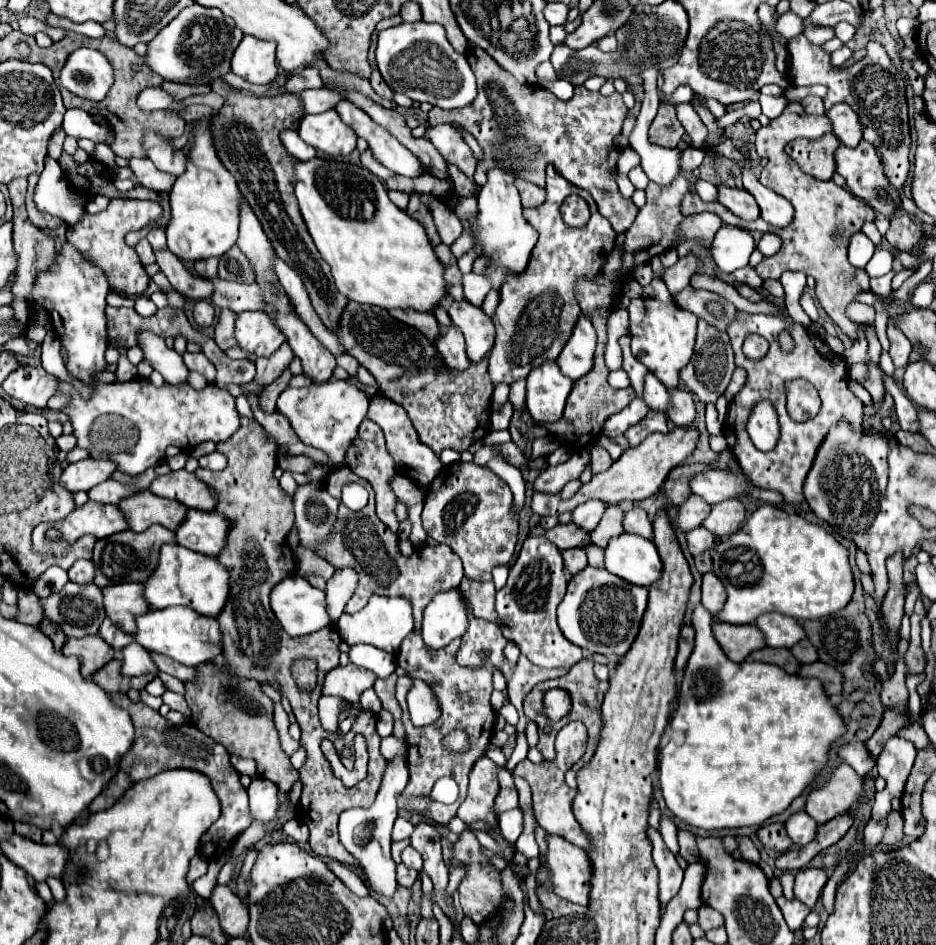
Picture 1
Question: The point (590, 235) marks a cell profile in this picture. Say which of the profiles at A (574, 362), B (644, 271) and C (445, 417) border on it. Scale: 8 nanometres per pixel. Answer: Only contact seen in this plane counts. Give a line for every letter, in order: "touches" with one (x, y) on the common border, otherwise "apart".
A: touches (569, 337)
B: apart
C: touches (488, 372)

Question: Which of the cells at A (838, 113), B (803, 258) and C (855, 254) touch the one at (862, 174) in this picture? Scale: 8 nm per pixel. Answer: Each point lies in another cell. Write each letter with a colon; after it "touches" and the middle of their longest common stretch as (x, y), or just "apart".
A: touches (850, 146)
B: touches (860, 198)
C: apart

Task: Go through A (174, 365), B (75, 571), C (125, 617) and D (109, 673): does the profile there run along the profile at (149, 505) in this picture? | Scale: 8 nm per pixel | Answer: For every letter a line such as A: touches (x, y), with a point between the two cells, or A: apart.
A: apart
B: apart
C: apart
D: apart

